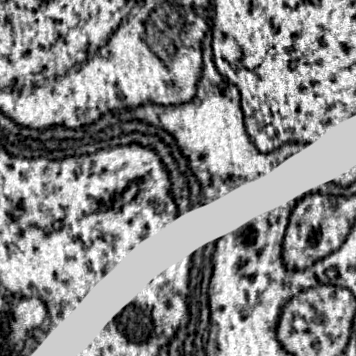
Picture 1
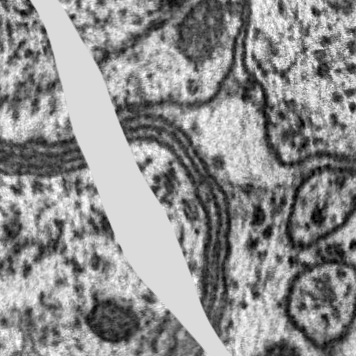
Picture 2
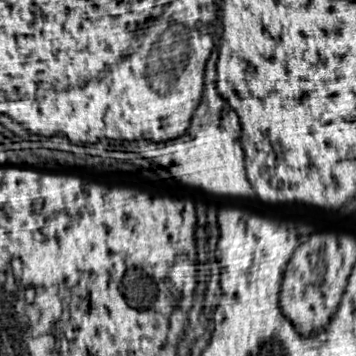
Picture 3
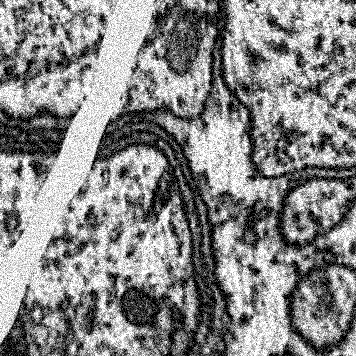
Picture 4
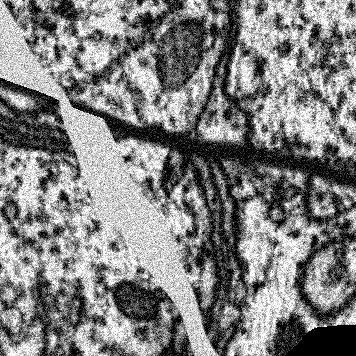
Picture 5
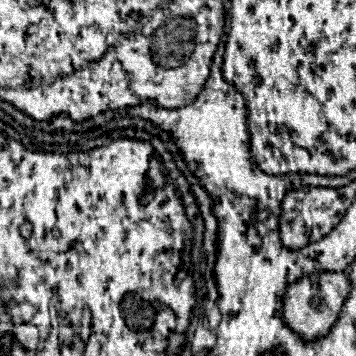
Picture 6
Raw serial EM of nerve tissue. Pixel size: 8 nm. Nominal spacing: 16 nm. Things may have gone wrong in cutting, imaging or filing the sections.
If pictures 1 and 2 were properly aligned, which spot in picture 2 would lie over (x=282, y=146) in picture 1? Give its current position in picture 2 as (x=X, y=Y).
(x=309, y=158)

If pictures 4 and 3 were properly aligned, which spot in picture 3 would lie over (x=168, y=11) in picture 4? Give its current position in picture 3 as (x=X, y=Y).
(x=148, y=23)

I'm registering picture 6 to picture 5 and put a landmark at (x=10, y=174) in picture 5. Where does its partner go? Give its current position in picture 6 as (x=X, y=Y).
(x=26, y=185)

